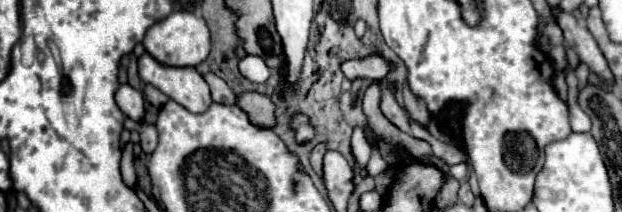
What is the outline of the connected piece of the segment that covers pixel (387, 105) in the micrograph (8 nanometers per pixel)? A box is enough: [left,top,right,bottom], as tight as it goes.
[380,83,410,131]

